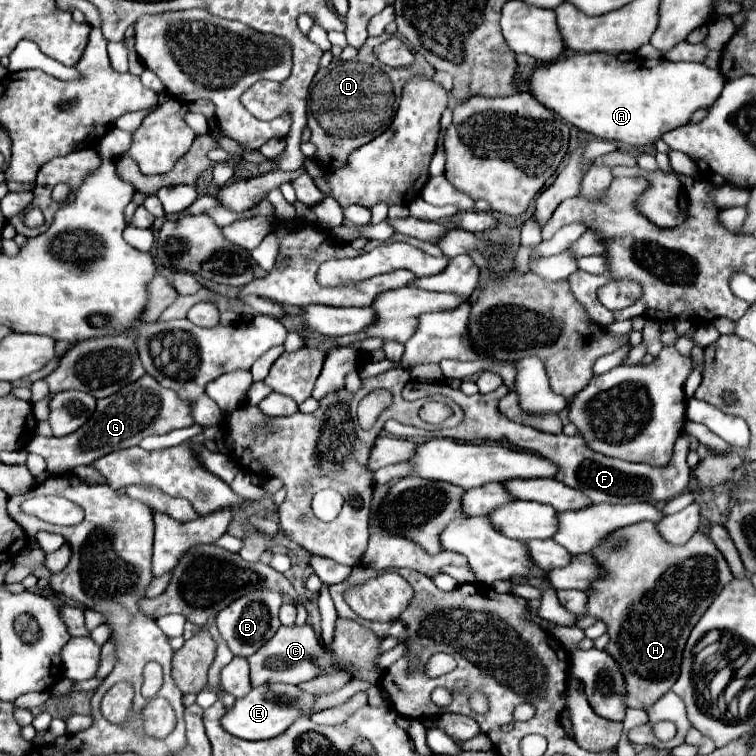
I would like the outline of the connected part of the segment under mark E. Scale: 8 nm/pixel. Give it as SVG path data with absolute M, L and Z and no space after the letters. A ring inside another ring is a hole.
M283 683L263 685L257 689L251 689L251 693L247 693L243 699L237 699L235 705L223 715L221 727L227 733L231 733L235 737L243 737L247 741L271 739L275 735L281 735L295 719L299 719L303 715L303 711L313 705L313 699L315 699L315 695L303 693L295 685L283 685Z

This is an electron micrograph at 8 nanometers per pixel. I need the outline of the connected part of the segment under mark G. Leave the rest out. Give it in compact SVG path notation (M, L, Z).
M143 375L137 383L131 383L131 387L123 387L119 393L97 401L95 415L91 415L91 419L79 431L65 437L37 435L25 449L29 453L41 455L49 465L49 473L59 475L73 471L79 465L91 465L113 451L133 447L147 435L165 435L173 429L189 425L193 425L193 419L189 415L187 403L183 403L175 391L161 387L151 375Z

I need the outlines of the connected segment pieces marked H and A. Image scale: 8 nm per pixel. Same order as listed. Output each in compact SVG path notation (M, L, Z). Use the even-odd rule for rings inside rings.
M641 521L613 531L595 549L591 549L591 557L599 565L601 575L587 591L587 613L607 625L607 635L611 639L605 649L617 661L619 671L625 677L625 701L631 701L631 707L645 709L649 703L655 703L663 693L667 693L679 677L681 655L691 627L695 627L703 611L707 611L709 603L715 595L719 595L723 585L733 579L733 575L721 551L707 535L697 531L685 545L675 547L663 541L651 521Z
M573 53L559 57L553 63L535 67L527 77L527 91L559 115L563 121L575 125L577 129L591 133L599 139L621 141L629 145L651 145L665 131L681 127L689 121L691 113L699 107L709 107L721 95L725 77L717 69L709 69L703 63L671 63L667 59L643 59L621 63L615 55L607 53Z

